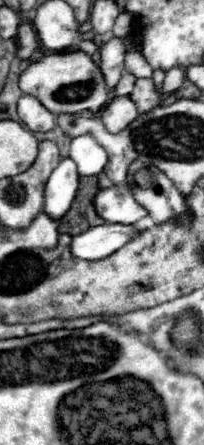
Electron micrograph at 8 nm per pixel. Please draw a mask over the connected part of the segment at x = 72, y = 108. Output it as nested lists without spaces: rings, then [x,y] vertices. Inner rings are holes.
[[[52,52],[42,56],[36,62],[30,62],[28,68],[20,74],[18,86],[24,94],[30,94],[42,102],[52,114],[78,114],[82,110],[98,112],[108,100],[108,88],[100,68],[84,52]]]

